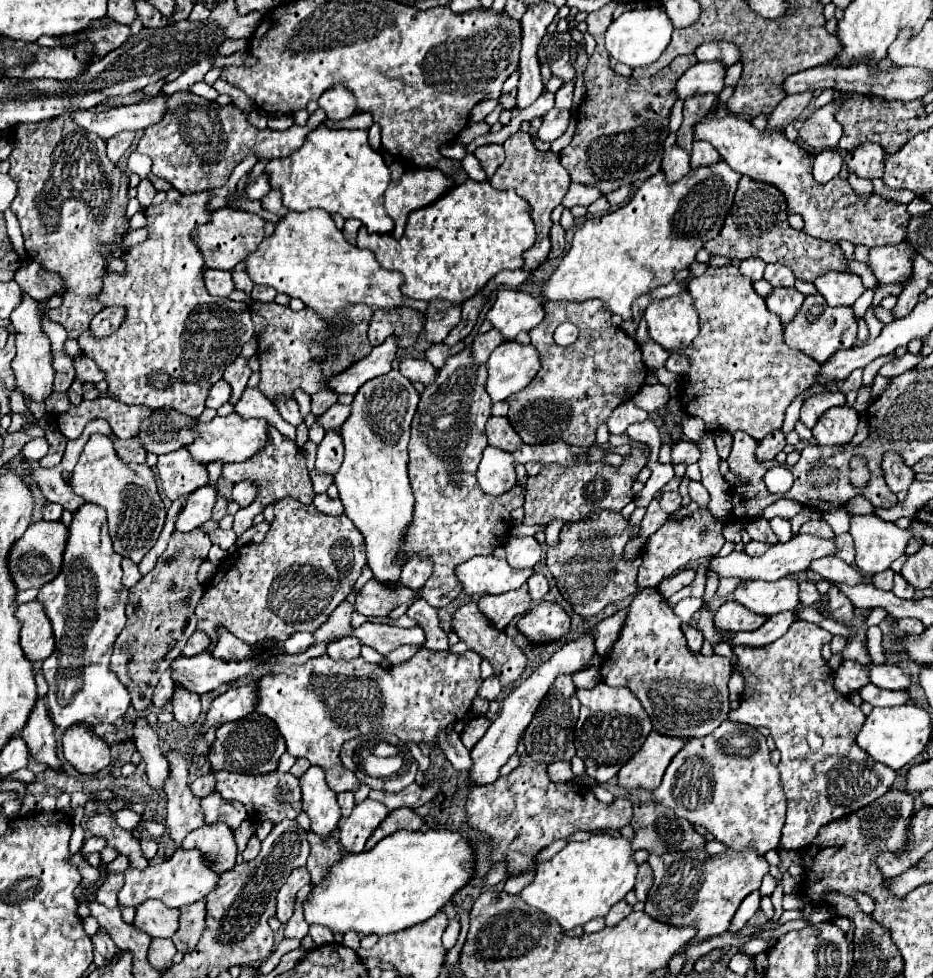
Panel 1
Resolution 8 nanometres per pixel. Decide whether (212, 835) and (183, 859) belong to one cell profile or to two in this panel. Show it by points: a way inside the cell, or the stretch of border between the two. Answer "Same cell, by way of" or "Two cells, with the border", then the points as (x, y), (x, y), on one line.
Two cells, with the border (179, 849), (199, 850), (204, 864), (211, 871), (219, 875)

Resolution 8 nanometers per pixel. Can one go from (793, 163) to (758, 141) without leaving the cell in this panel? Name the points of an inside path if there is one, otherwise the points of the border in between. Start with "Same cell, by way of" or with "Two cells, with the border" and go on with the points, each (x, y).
Same cell, by way of (776, 151)

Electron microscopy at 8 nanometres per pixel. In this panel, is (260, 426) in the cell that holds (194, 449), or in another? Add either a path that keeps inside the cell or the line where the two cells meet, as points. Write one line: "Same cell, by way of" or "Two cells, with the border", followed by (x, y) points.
Same cell, by way of (239, 439)

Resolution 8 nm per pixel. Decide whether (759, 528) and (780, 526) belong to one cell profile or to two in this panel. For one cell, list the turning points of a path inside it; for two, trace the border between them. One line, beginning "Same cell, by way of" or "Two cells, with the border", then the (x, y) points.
Two cells, with the border (770, 521), (770, 526), (772, 527), (774, 534), (777, 534), (777, 537), (779, 538), (779, 543)

